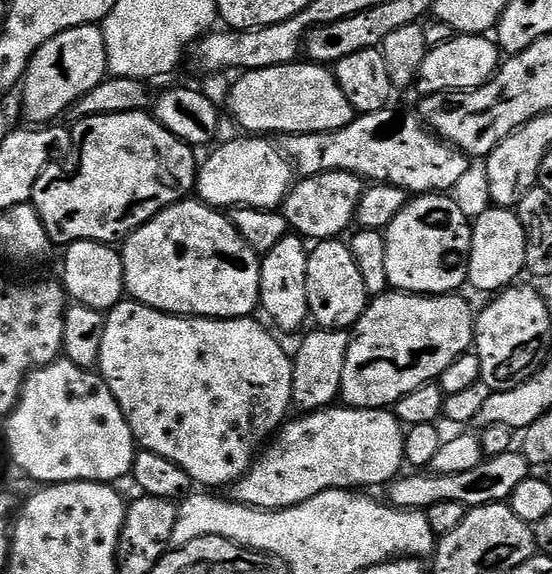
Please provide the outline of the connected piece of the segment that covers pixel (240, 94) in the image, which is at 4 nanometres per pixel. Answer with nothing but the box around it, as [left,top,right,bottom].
[227,63,357,135]

